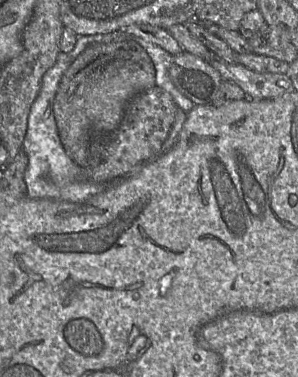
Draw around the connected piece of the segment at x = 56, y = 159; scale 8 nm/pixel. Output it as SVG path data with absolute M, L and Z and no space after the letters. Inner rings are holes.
M119 31L77 37L72 51L58 54L55 64L44 74L37 98L31 106L28 128L22 150L28 157L28 166L24 174L26 196L31 199L51 199L80 203L105 190L110 184L95 183L86 178L86 172L66 151L57 122L53 104L59 83L69 66L86 47L95 43L112 43L132 40L132 34Z

